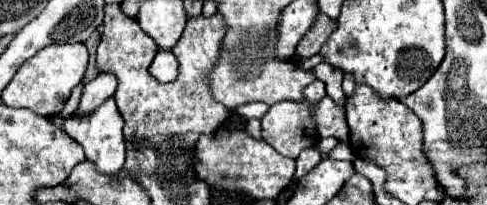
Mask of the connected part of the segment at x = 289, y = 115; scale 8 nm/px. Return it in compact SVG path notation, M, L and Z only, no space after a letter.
M281 101L271 105L261 119L261 127L263 139L291 159L297 159L303 149L313 147L319 141L311 119L311 107L307 107L307 103Z

